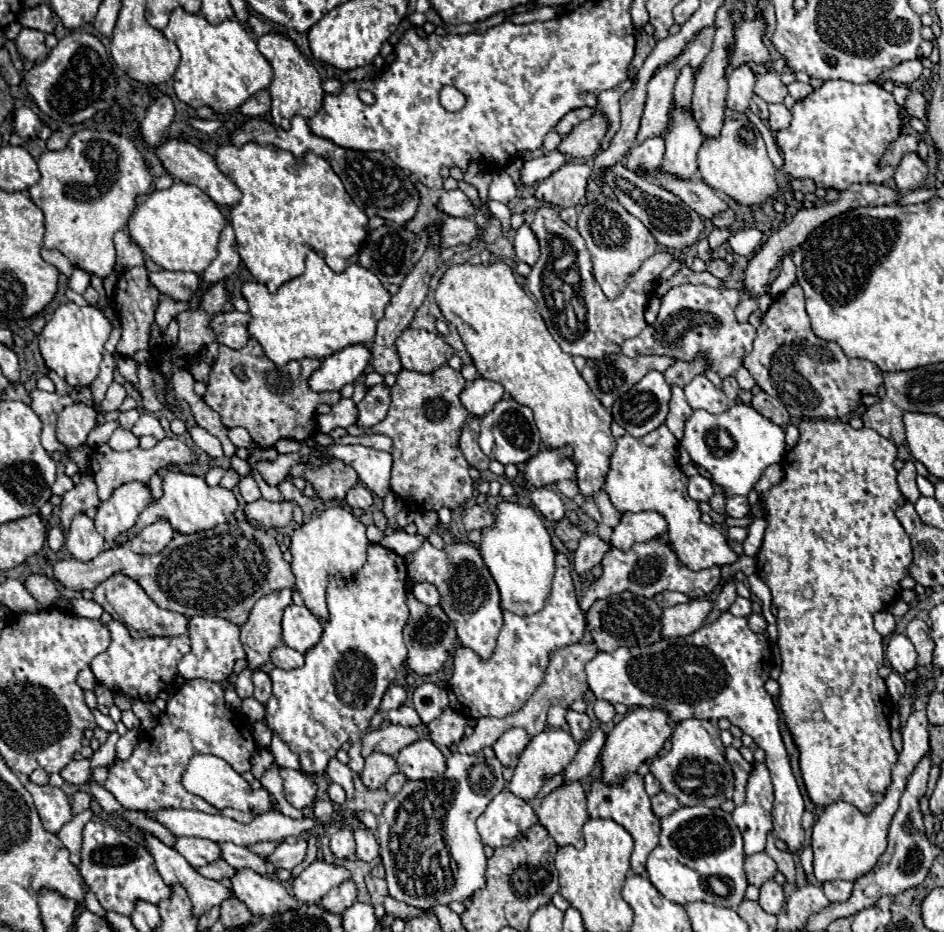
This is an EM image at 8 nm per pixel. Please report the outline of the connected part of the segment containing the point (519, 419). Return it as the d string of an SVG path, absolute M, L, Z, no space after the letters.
M502 399L494 405L494 409L490 413L486 413L482 419L482 427L480 427L480 439L478 445L484 451L484 455L488 455L494 461L500 461L502 465L520 465L526 463L528 459L532 459L538 451L540 451L540 433L538 427L534 423L532 411L520 403L516 403L514 399Z

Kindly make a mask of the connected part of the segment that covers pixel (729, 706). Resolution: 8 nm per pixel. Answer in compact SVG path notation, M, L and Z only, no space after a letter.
M724 611L714 623L702 625L696 633L688 637L678 637L678 639L660 639L654 645L648 647L618 647L612 653L602 653L586 663L586 675L588 675L588 687L600 701L608 701L612 705L624 703L626 707L660 707L670 713L672 721L684 721L690 717L698 719L708 719L708 721L718 721L720 717L726 717L732 725L740 727L746 735L750 735L758 747L766 751L766 765L772 775L774 783L774 831L778 839L788 843L790 853L802 849L804 841L804 831L800 827L800 817L804 813L804 803L802 795L798 791L796 779L792 775L790 763L788 763L788 753L782 743L780 735L780 713L774 703L774 699L768 695L764 689L764 683L770 677L770 669L774 665L770 641L762 633L752 633L748 627L748 621L744 617L736 617L728 611Z

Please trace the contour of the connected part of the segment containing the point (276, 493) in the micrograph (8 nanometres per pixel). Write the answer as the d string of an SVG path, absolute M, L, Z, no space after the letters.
M257 469L252 471L252 476L254 479L256 479L256 482L258 483L262 498L272 501L272 502L284 502L286 501L283 496L281 495L279 489L277 487L270 487L262 478L260 473Z

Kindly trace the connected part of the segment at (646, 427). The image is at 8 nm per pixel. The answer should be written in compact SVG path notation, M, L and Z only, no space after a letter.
M648 371L642 381L638 381L630 391L626 391L612 407L614 421L624 427L632 437L644 437L656 427L660 427L666 421L668 415L668 401L670 401L670 385L666 383L664 375L660 371Z

